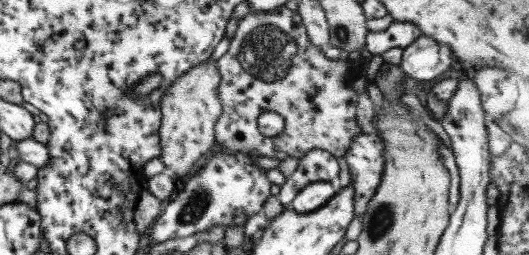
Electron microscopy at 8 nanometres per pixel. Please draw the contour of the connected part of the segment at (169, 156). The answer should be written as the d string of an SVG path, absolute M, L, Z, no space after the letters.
M206 60L186 70L185 74L170 83L159 100L159 159L175 180L188 176L194 168L198 168L200 160L207 158L216 144L213 135L214 122L222 114L217 92L219 82L220 76L215 68L215 61Z

